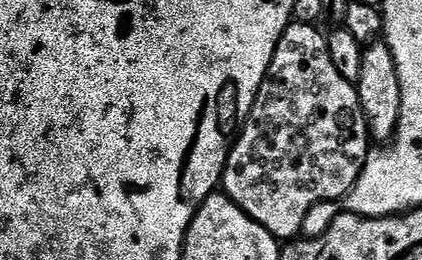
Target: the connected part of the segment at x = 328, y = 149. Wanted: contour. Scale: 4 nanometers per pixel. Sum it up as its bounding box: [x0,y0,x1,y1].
[220,24,371,240]

